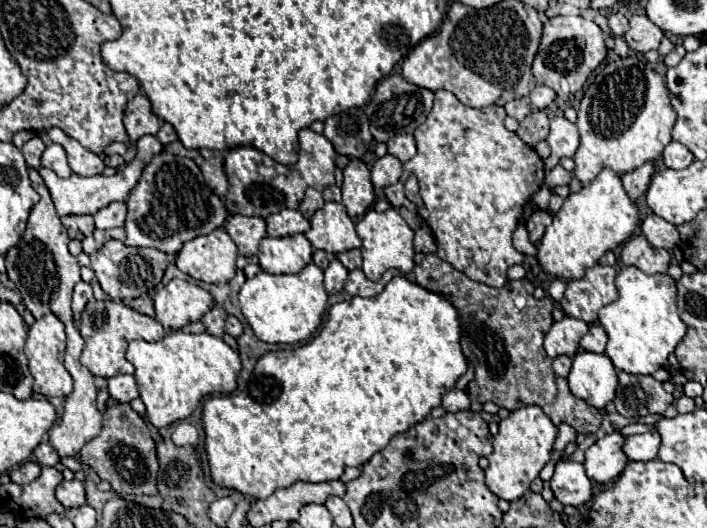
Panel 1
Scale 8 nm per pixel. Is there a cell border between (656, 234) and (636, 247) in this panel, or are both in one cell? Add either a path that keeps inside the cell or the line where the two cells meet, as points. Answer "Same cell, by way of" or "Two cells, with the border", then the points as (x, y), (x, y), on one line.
Two cells, with the border (639, 232), (645, 235), (645, 238), (648, 240), (648, 243), (652, 245), (652, 247), (667, 249), (669, 252), (671, 252)

